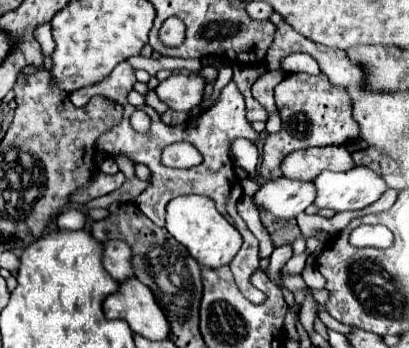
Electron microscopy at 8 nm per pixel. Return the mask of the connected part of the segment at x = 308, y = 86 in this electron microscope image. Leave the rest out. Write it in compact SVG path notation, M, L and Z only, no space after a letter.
M297 72L297 74L287 74L287 78L275 88L275 102L281 110L281 118L283 118L283 126L279 132L275 134L267 134L265 138L265 144L263 144L263 164L259 168L259 176L257 180L265 182L265 180L277 180L281 176L281 170L277 170L277 166L281 166L283 158L295 150L303 150L303 148L311 148L311 146L329 146L329 144L343 144L343 142L349 142L353 138L357 138L357 124L351 116L351 104L349 104L349 98L347 98L347 92L345 88L339 88L339 86L333 86L329 82L327 76L323 74L317 74L317 76L311 76L311 74L303 74L303 72Z

